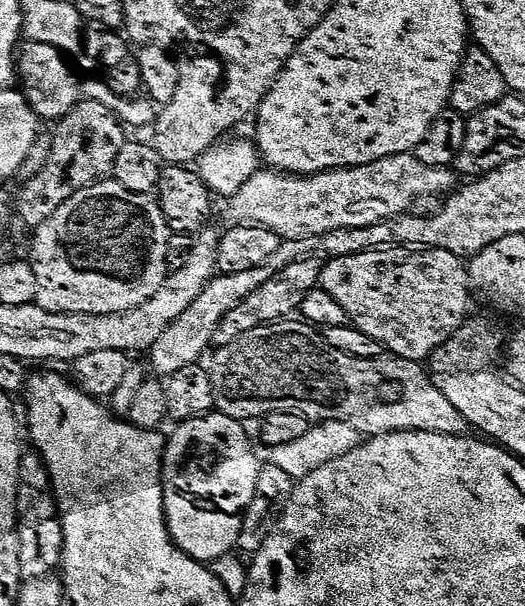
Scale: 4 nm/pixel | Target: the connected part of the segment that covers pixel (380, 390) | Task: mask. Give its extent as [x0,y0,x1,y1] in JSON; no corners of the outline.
[211,320,471,436]

